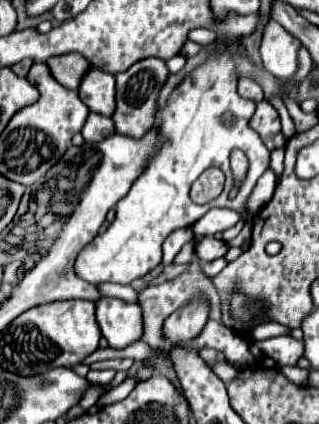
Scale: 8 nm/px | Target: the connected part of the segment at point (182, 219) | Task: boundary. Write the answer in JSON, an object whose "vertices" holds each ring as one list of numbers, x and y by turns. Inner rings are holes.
{"vertices":[[220,50,216,56,210,56,200,68,196,68,188,78,184,78,184,82,172,92,170,104,164,110,160,110,156,118,156,124,160,124,162,128,168,128,168,136,162,144,160,154,156,154,156,158,148,164,146,172,132,184,128,194,116,204,116,218,108,226,108,230,102,236,96,236,88,246,84,246,84,252,80,252,80,256,76,258,76,276,80,276,82,280,98,280,98,284,102,282,130,284,132,280,146,276,150,270,162,264,162,242,168,238,168,234,176,228,192,226,198,218,202,218,214,206,238,210,238,214,242,216,242,222,252,220,252,214,248,212,246,202,248,202,248,196,252,194,252,188,256,186,256,180,270,168,270,150,260,140,258,132,254,132,248,124,254,114,256,104,252,100,238,96,236,80,238,76,236,76,232,58,228,56,226,50],[234,148,244,150,244,154,248,156,250,168,246,172,244,182,240,182,238,196,230,198,230,190,234,188,234,176,230,170,228,156],[210,166,218,166,224,172,226,177,224,192,218,198,214,198,210,204,200,206,190,200,188,192,190,192,192,182,204,172,204,168,210,168]]}

